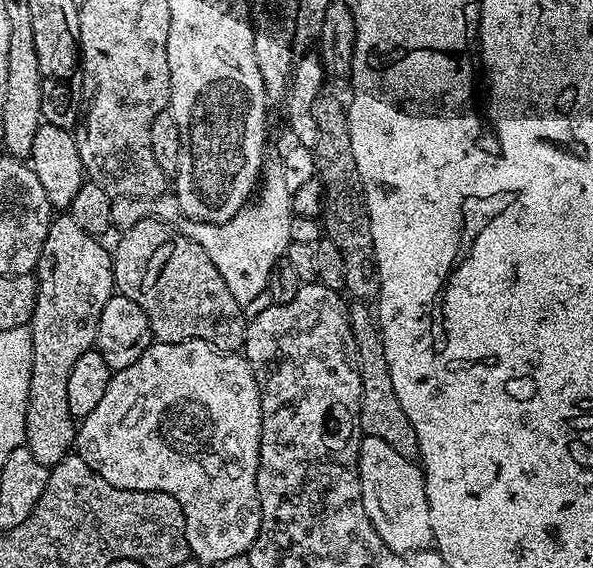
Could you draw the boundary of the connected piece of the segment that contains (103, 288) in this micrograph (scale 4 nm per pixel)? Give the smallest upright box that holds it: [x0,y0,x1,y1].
[25,213,115,469]

